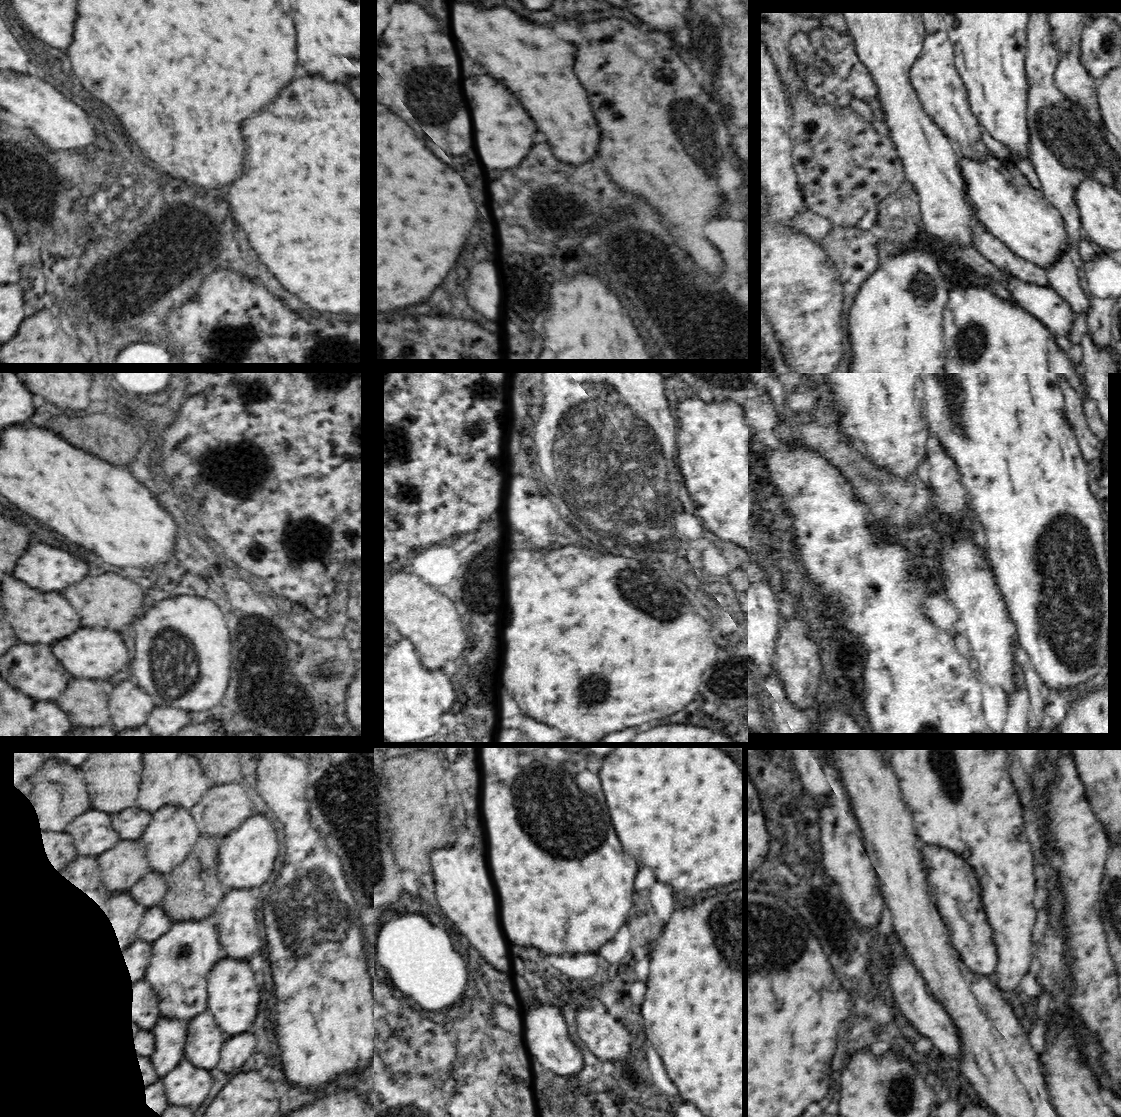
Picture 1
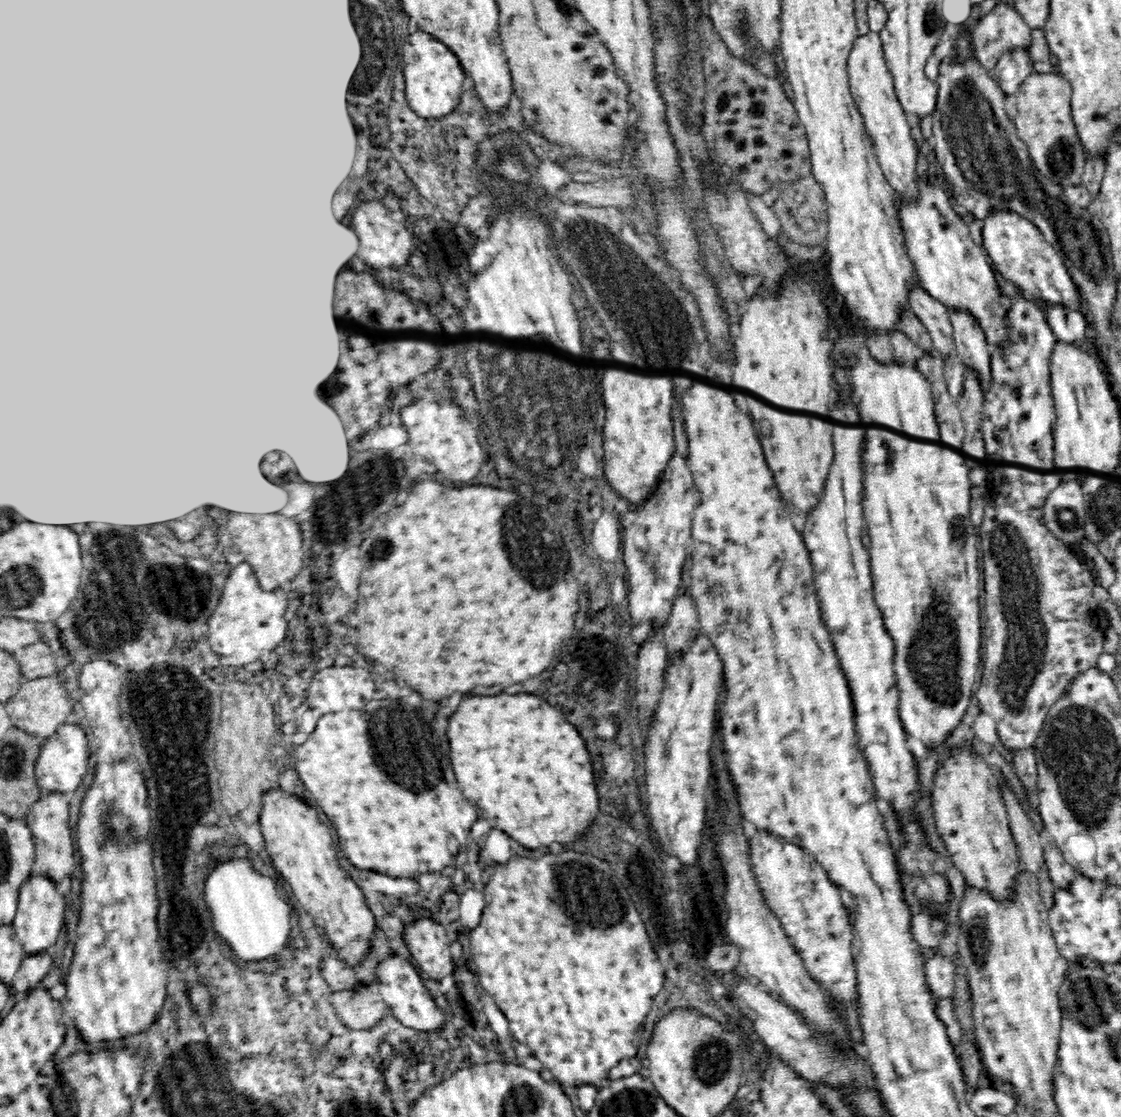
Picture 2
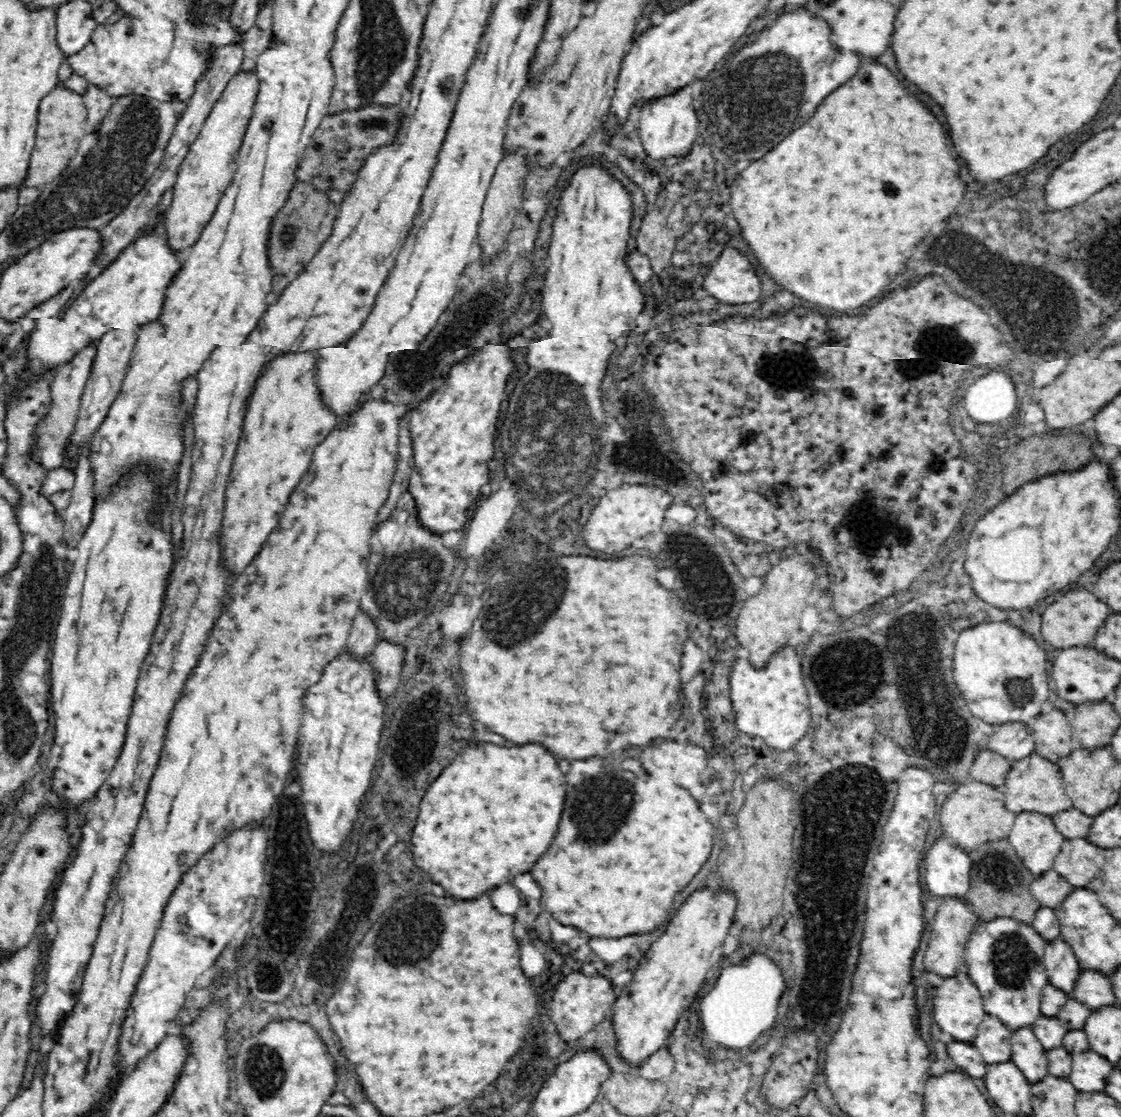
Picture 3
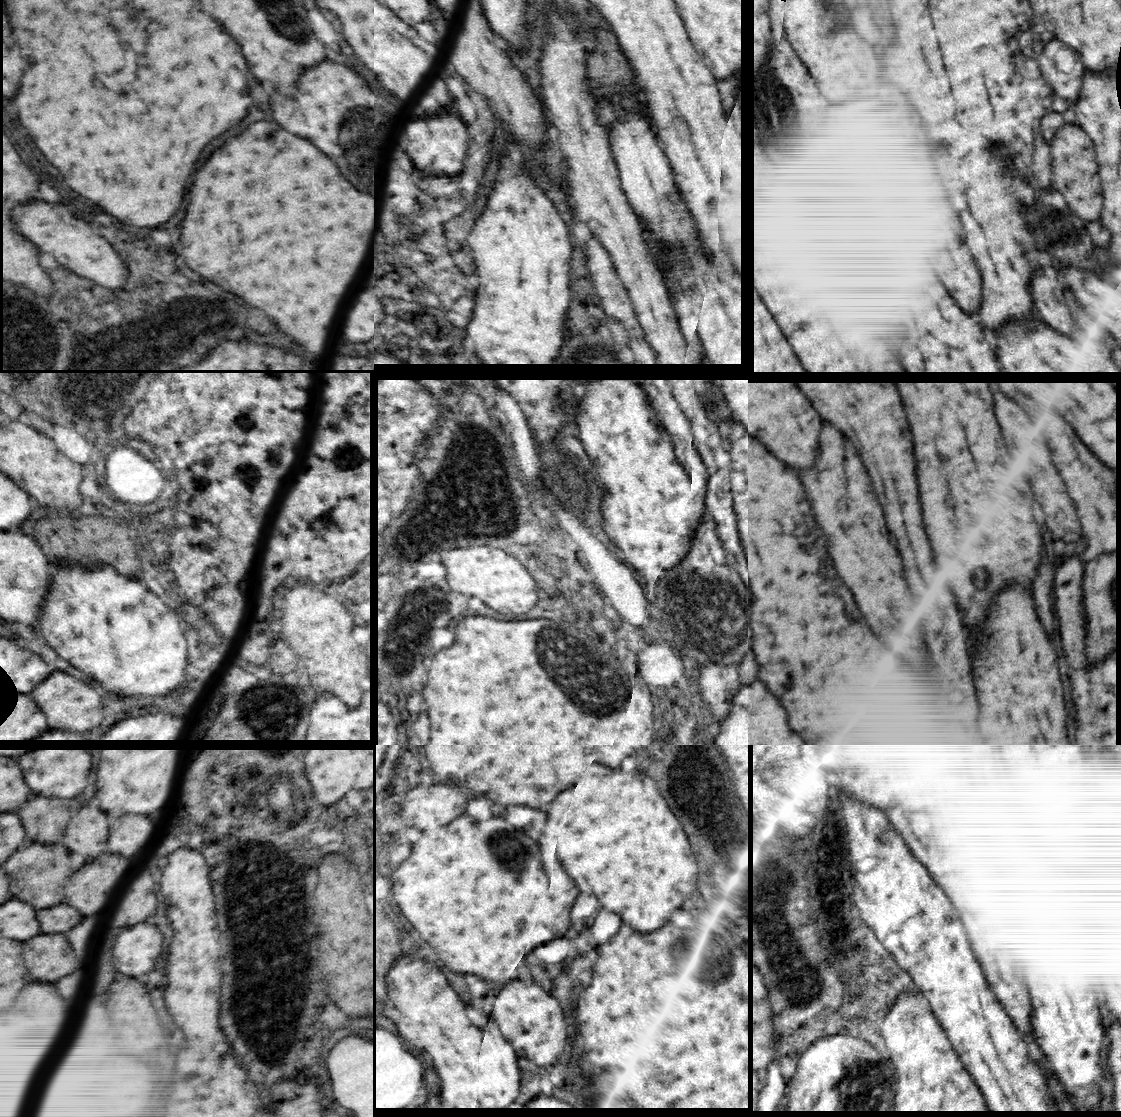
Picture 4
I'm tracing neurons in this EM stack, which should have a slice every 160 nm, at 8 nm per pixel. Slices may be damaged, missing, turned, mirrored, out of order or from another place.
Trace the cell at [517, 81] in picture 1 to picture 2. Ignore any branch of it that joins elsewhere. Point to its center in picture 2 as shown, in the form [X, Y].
[443, 0]

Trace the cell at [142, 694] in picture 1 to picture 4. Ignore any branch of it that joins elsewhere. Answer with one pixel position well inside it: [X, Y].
[86, 836]

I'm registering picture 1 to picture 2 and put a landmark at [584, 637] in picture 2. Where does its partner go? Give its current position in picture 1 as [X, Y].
[728, 661]

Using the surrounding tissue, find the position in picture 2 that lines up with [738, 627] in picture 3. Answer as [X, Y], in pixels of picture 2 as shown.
[307, 547]

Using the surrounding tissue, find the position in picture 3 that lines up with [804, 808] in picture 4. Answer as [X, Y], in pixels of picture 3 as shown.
[313, 786]

